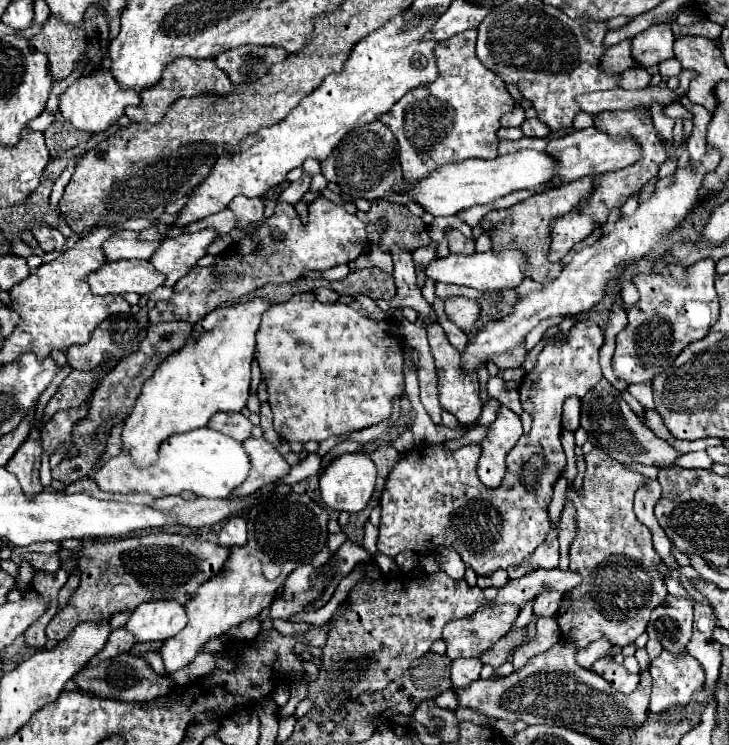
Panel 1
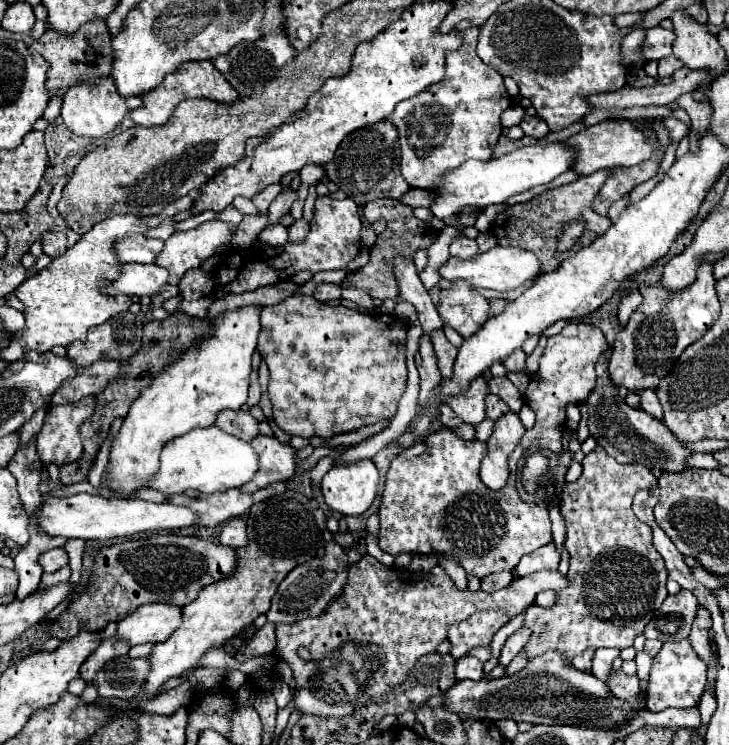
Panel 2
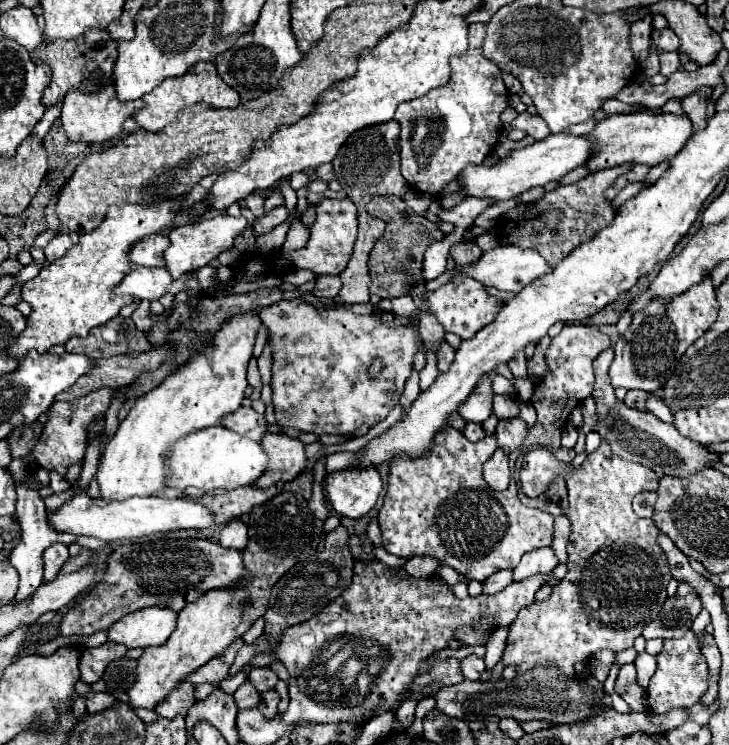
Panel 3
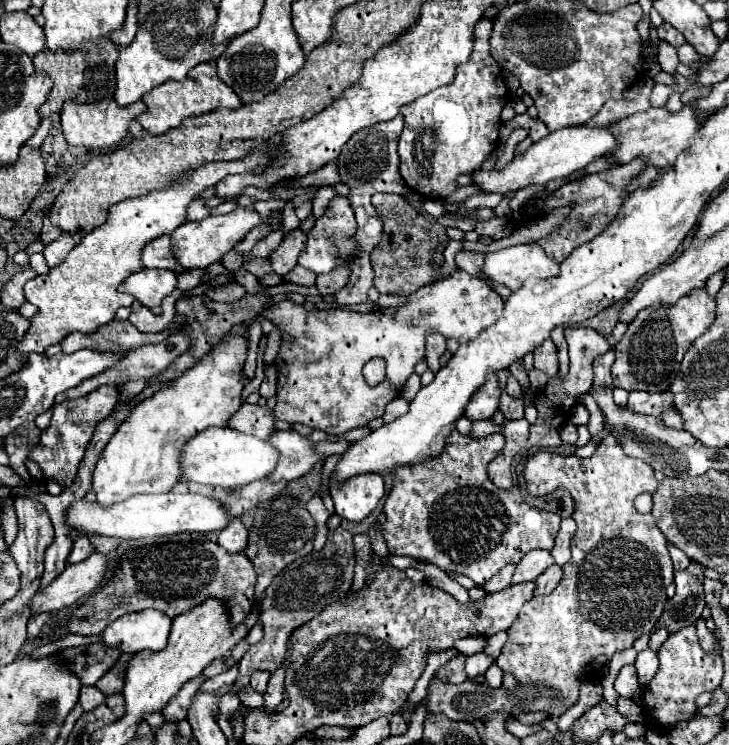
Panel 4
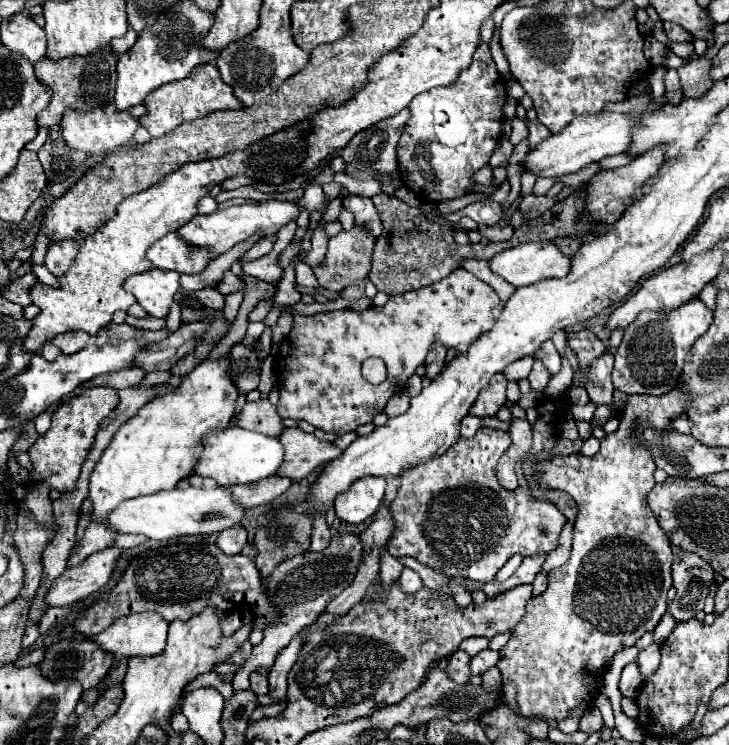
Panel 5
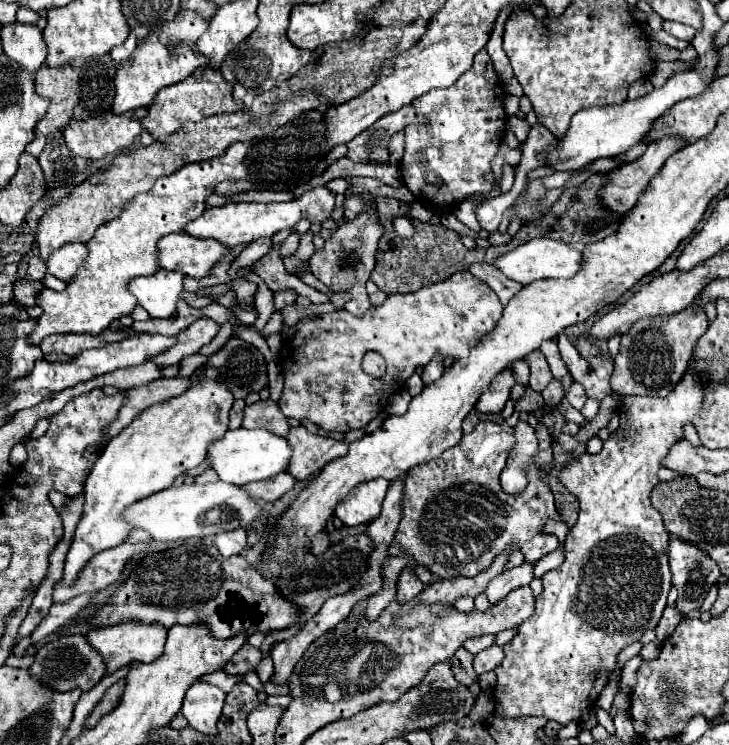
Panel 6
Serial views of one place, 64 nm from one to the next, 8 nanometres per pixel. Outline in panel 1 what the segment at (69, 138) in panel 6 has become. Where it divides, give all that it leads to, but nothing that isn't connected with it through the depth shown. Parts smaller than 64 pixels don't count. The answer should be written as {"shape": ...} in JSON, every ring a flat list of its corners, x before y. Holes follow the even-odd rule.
{"shape":[[96,70,92,74,80,76,64,94,60,94,60,112,62,116,72,122,78,130,86,132,102,132,112,122,116,122,126,106,140,104,140,96,136,90,126,90,112,78,110,70]]}

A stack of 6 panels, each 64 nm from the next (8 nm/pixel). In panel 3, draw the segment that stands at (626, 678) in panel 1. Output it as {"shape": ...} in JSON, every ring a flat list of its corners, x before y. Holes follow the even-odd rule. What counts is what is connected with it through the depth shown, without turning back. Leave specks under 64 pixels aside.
{"shape":[[630,682,626,686,626,690,620,694,622,700,626,700,626,704,630,706,632,712,638,712,638,710,646,710,646,702,644,702,644,688,638,686,636,682]]}

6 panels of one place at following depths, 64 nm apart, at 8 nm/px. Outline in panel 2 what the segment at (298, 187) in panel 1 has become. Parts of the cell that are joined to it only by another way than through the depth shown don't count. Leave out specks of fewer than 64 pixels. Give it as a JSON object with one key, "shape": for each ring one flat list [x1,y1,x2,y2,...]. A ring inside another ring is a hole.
{"shape":[[286,190,286,192,282,192,282,194,278,194,276,196,276,200,270,204,270,208,268,208,268,216,270,216,270,224,276,224,278,222,278,216,284,216,288,210,290,210,290,206,292,206,292,202,298,198,298,192,296,190]]}

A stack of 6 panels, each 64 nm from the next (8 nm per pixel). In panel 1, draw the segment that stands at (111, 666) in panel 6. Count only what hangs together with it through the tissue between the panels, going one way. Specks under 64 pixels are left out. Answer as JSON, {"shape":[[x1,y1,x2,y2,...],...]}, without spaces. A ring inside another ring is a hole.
{"shape":[[144,602,130,616,126,628,138,642,164,642,186,626,186,610,178,602]]}

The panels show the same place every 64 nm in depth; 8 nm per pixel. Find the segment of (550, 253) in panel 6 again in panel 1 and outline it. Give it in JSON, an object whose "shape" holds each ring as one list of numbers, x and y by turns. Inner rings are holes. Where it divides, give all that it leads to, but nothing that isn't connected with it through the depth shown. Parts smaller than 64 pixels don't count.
{"shape":[[504,250,500,254,484,252,484,254,448,254,446,258,434,258,426,268,426,278,434,282,444,284,458,284,458,286,470,286,476,290,504,290,504,288,516,288,524,280,524,256,518,250]]}

